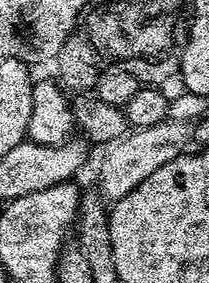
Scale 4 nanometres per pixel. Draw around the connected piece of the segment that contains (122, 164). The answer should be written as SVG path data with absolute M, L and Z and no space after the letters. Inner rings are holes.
M172 117L166 118L162 123L154 123L154 127L132 129L124 134L118 141L113 141L107 146L104 158L100 161L100 190L99 196L105 202L115 203L121 201L142 179L148 179L175 157L180 156L189 148L192 141L193 122L182 122Z

